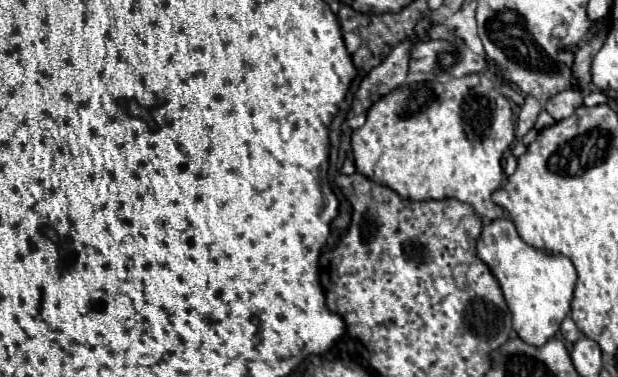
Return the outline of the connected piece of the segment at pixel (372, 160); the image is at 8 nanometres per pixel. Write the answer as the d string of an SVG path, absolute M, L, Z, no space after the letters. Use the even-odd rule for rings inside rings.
M472 74L464 78L410 84L404 86L402 90L390 92L368 110L366 124L352 134L352 154L360 174L364 174L372 182L392 188L402 200L426 202L426 200L456 198L464 204L470 204L480 220L494 222L504 216L504 210L490 200L490 194L502 184L504 172L500 160L502 154L510 148L512 140L514 140L514 120L508 100L494 90L494 84L486 76ZM422 84L432 88L436 100L426 104L426 108L420 114L402 118L404 106L410 100L410 92Z

